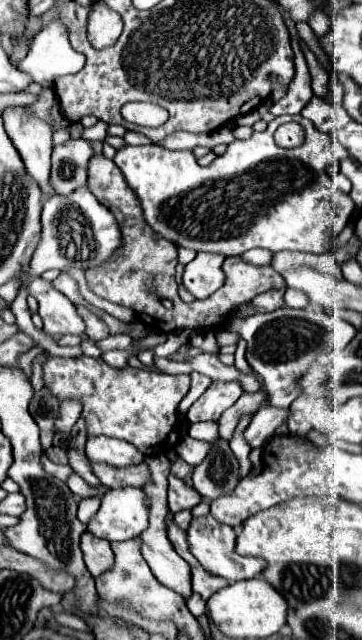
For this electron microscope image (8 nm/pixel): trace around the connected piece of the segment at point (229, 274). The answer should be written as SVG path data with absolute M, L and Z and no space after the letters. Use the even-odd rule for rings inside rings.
M93 156L89 160L87 170L87 184L89 190L97 196L97 200L111 210L115 216L119 228L121 228L121 248L113 252L109 260L105 260L101 266L87 268L85 278L97 296L127 306L137 312L137 316L151 328L151 330L183 330L183 328L203 328L211 330L215 326L223 326L227 322L227 316L233 308L237 308L243 302L253 300L257 294L273 288L285 288L285 280L281 274L277 274L271 266L253 266L241 260L241 256L231 256L223 262L225 272L225 286L219 288L209 300L193 300L185 303L177 294L177 282L175 282L175 266L177 266L177 246L171 242L165 242L165 238L157 238L149 226L145 226L145 220L141 218L141 208L137 206L137 200L133 198L133 192L129 186L125 186L125 178L121 178L121 170L113 166L113 160L101 156ZM161 298L169 298L173 302L173 308L167 310L161 304Z

